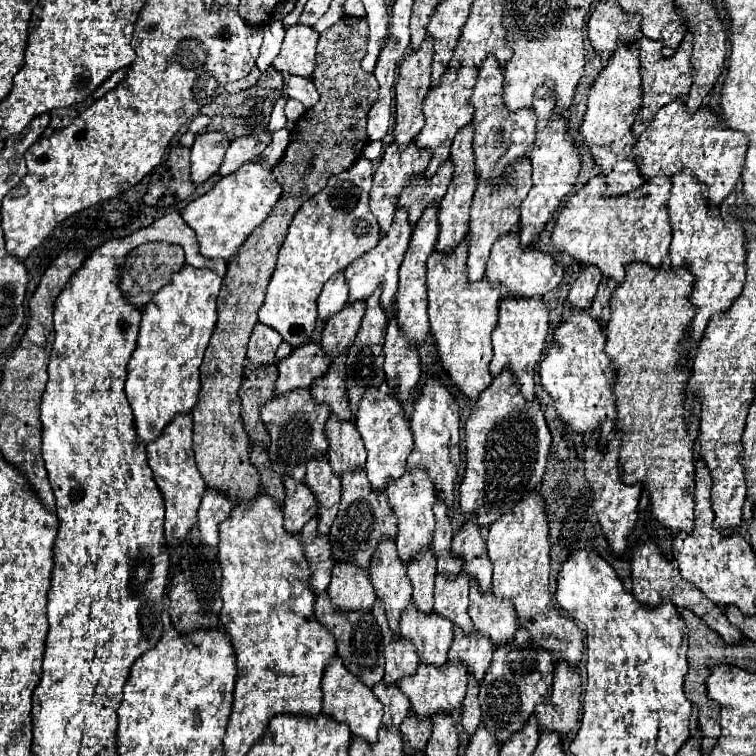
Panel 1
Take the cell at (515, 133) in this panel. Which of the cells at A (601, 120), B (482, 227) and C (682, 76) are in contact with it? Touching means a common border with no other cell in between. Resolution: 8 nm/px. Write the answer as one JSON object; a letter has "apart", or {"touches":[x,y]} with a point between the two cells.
{"A":"apart","B":{"touches":[505,173]},"C":"apart"}

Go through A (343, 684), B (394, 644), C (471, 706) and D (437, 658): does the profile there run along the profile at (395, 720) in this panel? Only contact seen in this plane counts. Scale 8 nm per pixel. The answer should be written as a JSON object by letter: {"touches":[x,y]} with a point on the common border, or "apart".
{"A":{"touches":[381,705]},"B":{"touches":[388,685]},"C":"apart","D":"apart"}

